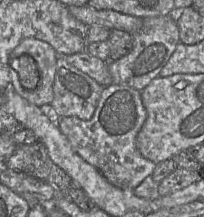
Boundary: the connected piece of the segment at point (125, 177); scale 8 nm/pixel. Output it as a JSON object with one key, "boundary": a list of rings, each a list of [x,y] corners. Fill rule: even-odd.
{"boundary":[[[111,84],[104,87],[90,120],[84,121],[76,116],[62,117],[59,129],[67,137],[74,151],[97,168],[112,185],[122,190],[134,190],[146,177],[151,176],[157,166],[143,157],[136,147],[137,134],[146,118],[147,111],[142,103],[141,91],[126,85]]]}

